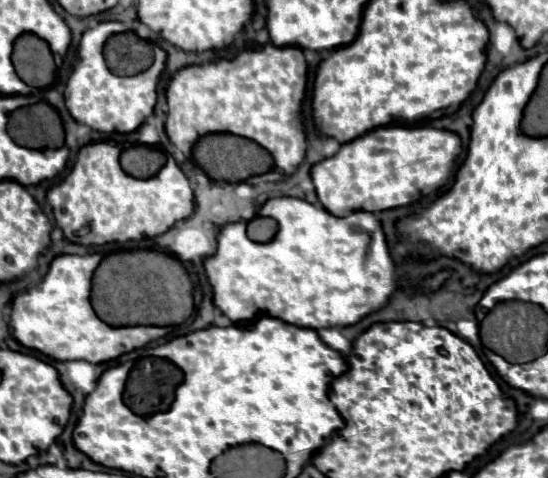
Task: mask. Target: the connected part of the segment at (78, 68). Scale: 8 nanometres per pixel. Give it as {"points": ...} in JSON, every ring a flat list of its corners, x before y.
{"points":[[107,21,83,33,83,39,79,45,79,61,73,67,73,73,69,75,69,81,65,87,65,103,67,103,67,109,71,105,69,113,77,123,83,123,103,133,131,133,153,113,153,107,157,103,157,83,165,69,167,53,161,47,154,45,153,67,133,77,113,75,103,57,103,45,111,35,111,29,127,29,127,27,125,23,119,23,119,21]]}

